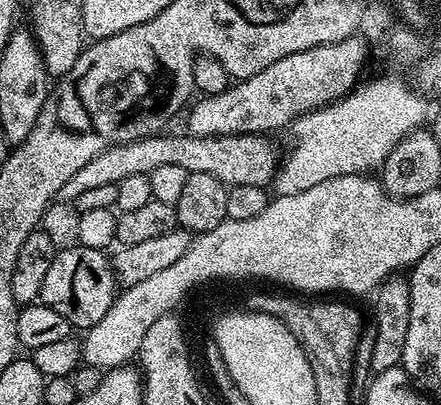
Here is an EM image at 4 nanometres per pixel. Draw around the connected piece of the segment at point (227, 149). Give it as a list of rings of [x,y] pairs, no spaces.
[[[189,133],[182,135],[147,135],[145,139],[135,139],[129,143],[115,143],[107,147],[98,157],[90,157],[74,177],[69,177],[66,185],[58,189],[56,199],[59,202],[75,204],[82,193],[101,185],[110,185],[134,177],[137,173],[149,175],[158,165],[182,165],[190,173],[210,173],[210,177],[218,177],[218,181],[227,183],[229,187],[238,185],[258,185],[267,188],[275,180],[276,172],[282,162],[276,156],[276,147],[267,134],[196,136]]]

